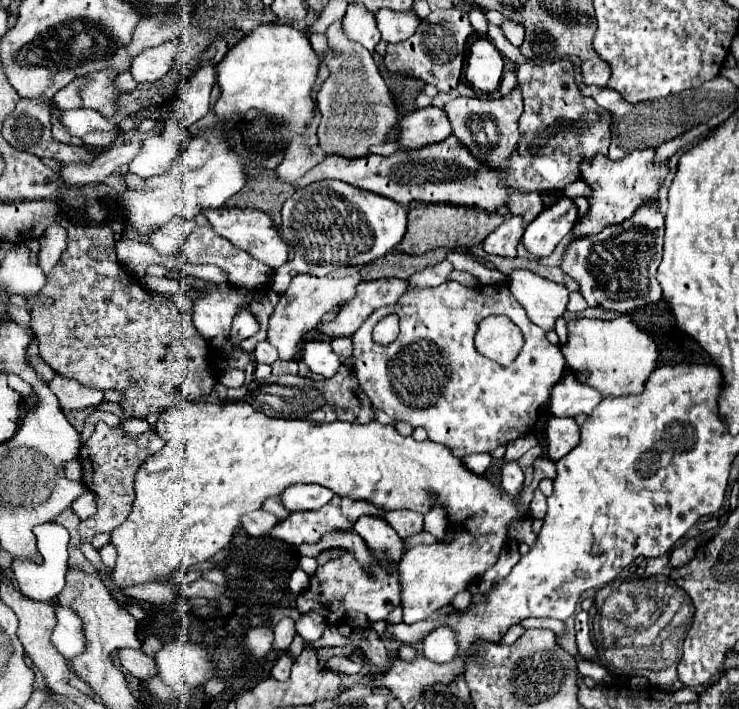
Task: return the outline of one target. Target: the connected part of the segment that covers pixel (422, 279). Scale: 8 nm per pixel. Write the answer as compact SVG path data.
M448 260L436 264L436 266L428 266L426 270L414 274L412 278L408 278L410 288L424 288L424 286L440 286L442 282L450 280L452 274L452 264Z

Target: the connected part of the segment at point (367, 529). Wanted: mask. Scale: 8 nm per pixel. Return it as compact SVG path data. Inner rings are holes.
M364 516L358 518L354 530L366 540L368 548L380 556L382 560L382 568L390 570L392 564L400 562L402 554L404 554L404 546L402 540L398 538L398 534L388 526L388 522L384 522L384 518L372 518L372 516Z

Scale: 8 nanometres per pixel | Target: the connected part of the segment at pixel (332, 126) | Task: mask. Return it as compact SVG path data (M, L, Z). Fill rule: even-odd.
M334 22L326 30L328 50L324 54L324 62L328 64L328 78L318 92L318 110L322 114L318 126L318 140L324 154L336 154L342 158L364 158L374 144L386 144L388 132L396 130L400 122L400 112L392 100L392 94L378 72L378 66L372 54L350 42L342 30L340 22Z

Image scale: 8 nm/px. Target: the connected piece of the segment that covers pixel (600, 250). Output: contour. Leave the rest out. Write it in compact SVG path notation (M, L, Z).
M642 206L620 226L604 228L590 238L574 238L560 268L580 284L580 292L592 308L606 308L616 312L630 312L634 308L658 302L662 296L656 270L662 262L664 216L656 206Z

